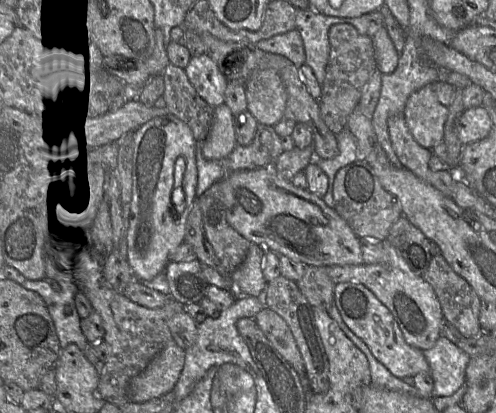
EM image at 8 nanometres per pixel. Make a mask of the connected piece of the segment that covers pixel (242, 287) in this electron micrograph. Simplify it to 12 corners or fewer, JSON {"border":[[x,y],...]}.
{"border":[[251,243],[231,273],[240,295],[263,297],[265,250]]}

